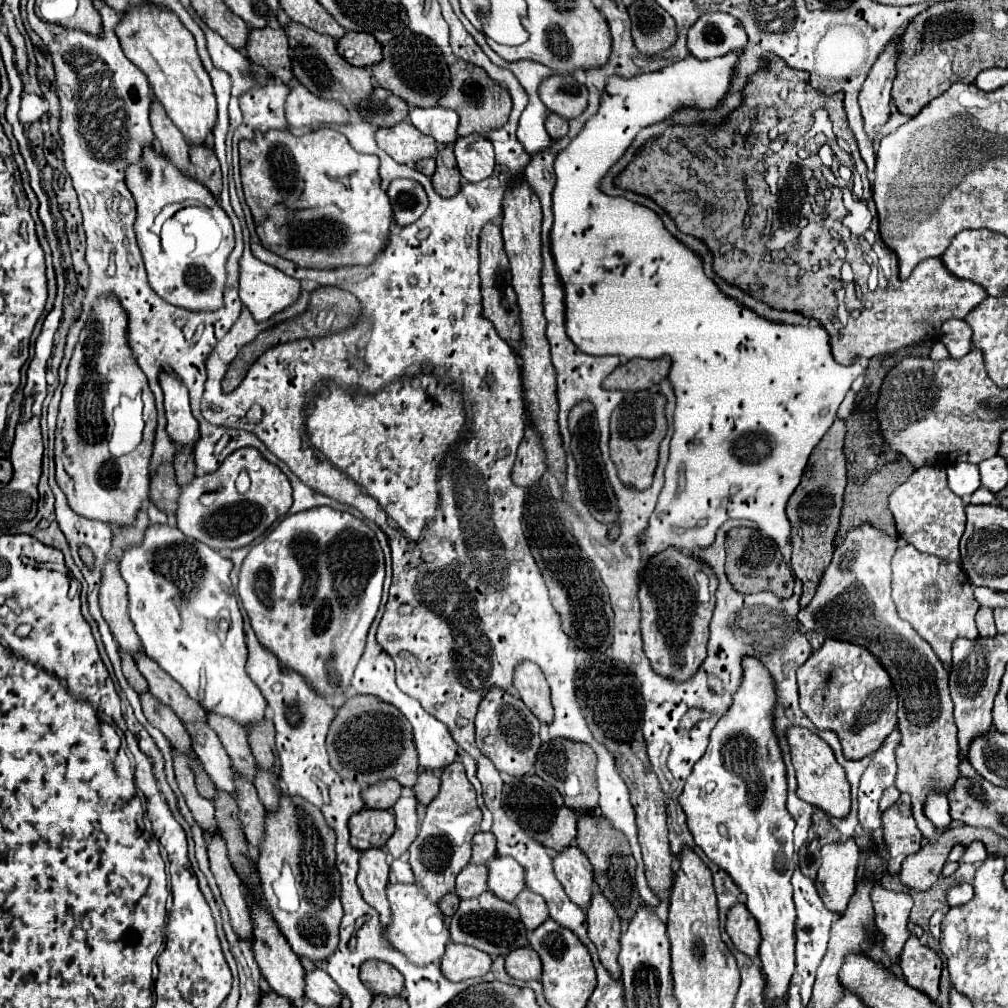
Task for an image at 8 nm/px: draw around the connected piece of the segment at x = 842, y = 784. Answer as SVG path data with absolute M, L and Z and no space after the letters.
M799 726L787 728L787 742L791 748L791 760L793 760L793 768L795 768L795 776L797 776L797 796L801 800L821 808L829 816L843 818L851 806L849 782L843 774L843 768L837 764L829 744L825 740L821 740L815 732L811 732L807 728L799 728Z

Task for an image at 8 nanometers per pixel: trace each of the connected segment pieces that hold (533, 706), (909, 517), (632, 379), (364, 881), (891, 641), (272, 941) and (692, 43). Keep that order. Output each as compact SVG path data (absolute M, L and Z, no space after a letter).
M523 662L515 670L515 688L519 692L519 698L525 702L525 706L539 718L543 724L553 722L553 704L549 698L549 684L533 662Z
M923 466L915 470L907 482L889 496L889 510L895 516L899 536L903 536L907 544L913 544L919 552L959 564L959 540L965 530L965 504L949 490L945 468Z
M659 358L659 360L629 360L627 364L621 364L615 368L611 376L603 380L605 390L647 390L651 384L659 384L669 374L671 360Z
M369 848L361 852L357 886L361 890L363 900L379 912L383 930L391 924L391 908L389 908L389 900L385 894L387 884L389 884L387 852L383 848Z
M869 522L849 530L845 540L835 548L831 564L823 570L823 576L821 576L821 582L817 586L813 600L809 602L807 608L799 610L797 622L799 622L801 634L817 632L817 634L823 634L825 638L835 638L841 642L853 642L857 646L863 646L891 674L891 682L893 682L893 688L899 698L897 730L901 732L901 740L895 750L895 758L897 758L895 786L899 792L911 796L911 812L917 822L917 828L921 830L921 834L927 840L933 840L937 836L937 832L935 832L935 826L931 826L931 822L927 822L927 818L923 814L923 794L927 794L927 790L931 786L935 786L935 782L941 782L939 786L943 786L943 792L949 792L951 782L955 782L955 778L959 778L957 728L955 728L955 720L953 720L953 702L951 702L949 684L947 684L949 672L943 668L941 660L937 658L937 654L933 652L929 642L925 642L905 620L899 618L895 604L891 600L889 562L891 562L895 550L897 550L897 536L889 536L883 530L875 530Z
M251 894L247 896L247 906L249 906L249 912L251 912L251 922L253 922L253 938L251 938L251 948L253 948L253 956L255 956L255 962L261 970L261 974L265 976L265 980L269 982L271 990L275 990L277 994L289 998L293 1004L301 1004L303 1000L303 966L299 962L299 956L293 954L291 946L287 944L283 932L279 930L277 922L273 920L273 916L263 908L259 906L257 902L253 902Z
M705 12L687 32L687 48L695 58L715 58L731 50L743 50L747 44L747 34L737 18L725 12Z

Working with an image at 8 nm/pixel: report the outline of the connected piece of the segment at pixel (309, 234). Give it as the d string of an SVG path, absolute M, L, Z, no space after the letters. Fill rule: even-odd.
M319 128L303 136L293 136L289 130L259 132L253 140L239 142L239 158L245 202L251 208L257 236L267 250L301 268L339 268L371 264L375 254L385 246L387 240L381 240L381 236L387 236L391 226L391 204L379 186L379 160L377 156L355 152L337 130ZM355 174L365 176L365 186L349 186Z

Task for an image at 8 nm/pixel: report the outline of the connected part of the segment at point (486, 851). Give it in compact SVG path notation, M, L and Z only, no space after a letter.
M477 832L473 836L473 864L487 864L491 858L497 856L495 836L491 832Z

